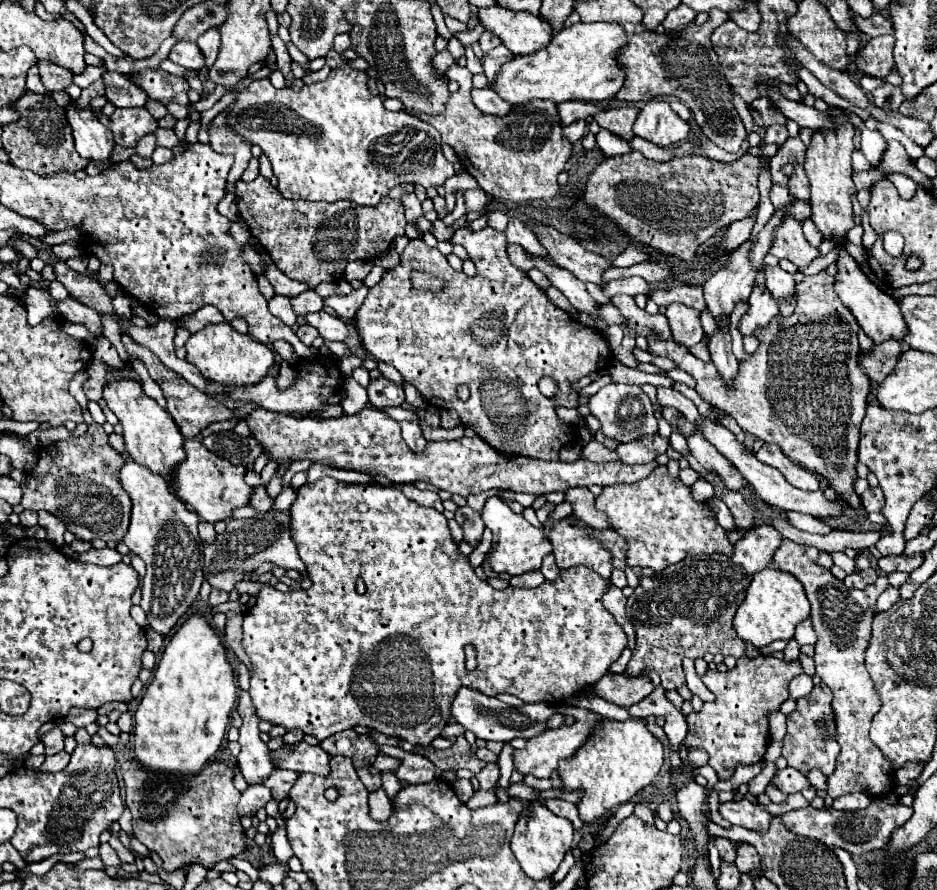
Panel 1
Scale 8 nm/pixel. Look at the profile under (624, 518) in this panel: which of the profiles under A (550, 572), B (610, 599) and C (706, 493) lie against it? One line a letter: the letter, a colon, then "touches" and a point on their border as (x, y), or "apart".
A: apart
B: apart
C: touches (695, 498)

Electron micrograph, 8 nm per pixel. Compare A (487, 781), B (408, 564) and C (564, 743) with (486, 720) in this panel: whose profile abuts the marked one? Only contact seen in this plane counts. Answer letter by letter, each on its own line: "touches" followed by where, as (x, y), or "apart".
A: apart
B: touches (471, 689)
C: touches (537, 734)

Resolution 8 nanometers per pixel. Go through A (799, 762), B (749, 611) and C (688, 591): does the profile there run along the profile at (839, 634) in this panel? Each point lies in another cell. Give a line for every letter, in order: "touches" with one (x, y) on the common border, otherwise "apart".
A: touches (835, 726)
B: touches (799, 581)
C: touches (775, 552)

